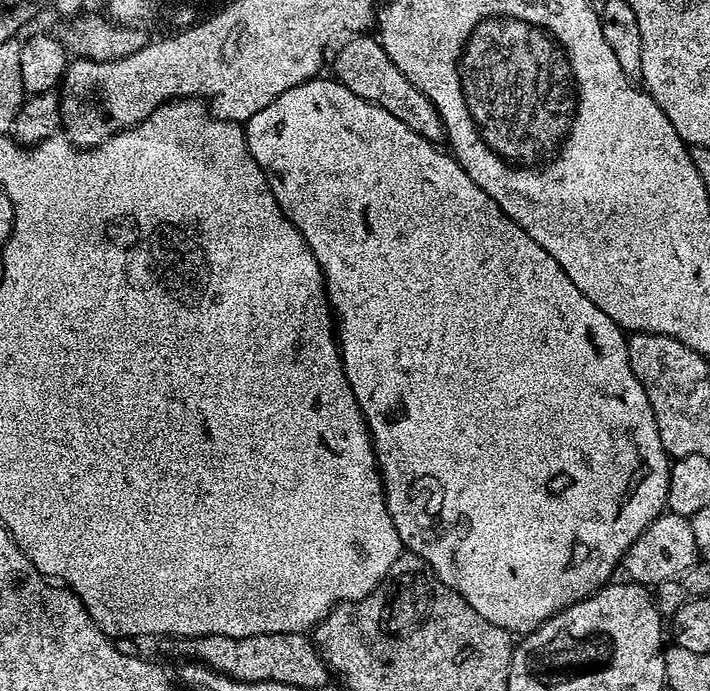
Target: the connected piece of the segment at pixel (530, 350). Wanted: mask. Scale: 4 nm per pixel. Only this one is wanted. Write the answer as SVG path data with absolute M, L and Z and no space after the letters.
M313 78L302 82L278 94L278 98L270 102L270 106L262 106L262 110L258 110L258 114L254 114L254 118L246 122L244 136L248 139L248 149L254 162L258 162L258 166L263 170L282 214L300 231L302 238L310 246L318 266L324 271L324 290L328 293L329 305L334 309L334 316L338 321L338 343L342 366L350 382L350 390L354 390L354 398L362 410L364 421L368 423L368 432L372 436L372 449L376 455L376 468L380 472L381 482L384 483L386 506L390 510L394 530L398 530L401 545L418 558L425 560L434 570L434 574L438 574L438 578L442 578L442 582L453 588L459 596L466 598L466 602L470 602L470 606L474 606L474 610L478 610L478 614L482 614L486 622L494 622L494 626L502 626L513 634L530 633L556 612L561 612L564 608L593 596L599 588L609 583L613 579L612 571L615 568L617 571L618 565L624 559L624 553L630 550L638 534L642 534L648 529L650 522L654 522L662 515L668 502L670 457L662 446L662 438L658 438L658 422L654 422L654 410L650 406L650 398L646 398L646 390L642 382L638 382L634 370L630 370L626 333L606 314L602 314L602 310L598 310L598 306L594 306L594 302L590 302L590 298L586 298L586 294L582 294L582 290L578 290L574 282L570 282L566 270L562 270L562 266L558 266L558 262L554 262L554 258L550 258L550 254L546 254L546 250L538 246L538 242L534 242L534 238L530 238L530 234L526 234L522 226L513 222L488 197L486 190L482 190L482 186L478 186L478 182L474 182L474 178L470 178L470 174L462 170L455 156L447 151L439 152L436 149L439 147L433 141L414 134L410 126L398 122L398 118L382 110L382 106L374 106L374 102L366 102L366 98L358 98L354 90L346 90L346 86L339 80L324 79Z

